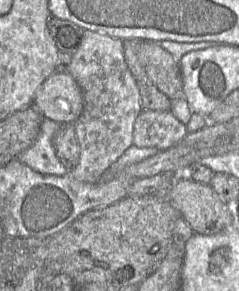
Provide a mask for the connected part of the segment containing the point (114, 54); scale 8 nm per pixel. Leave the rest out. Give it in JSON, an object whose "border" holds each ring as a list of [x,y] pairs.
{"border":[[[86,31],[78,51],[67,67],[83,95],[83,110],[73,123],[80,145],[76,167],[69,172],[76,180],[97,183],[100,176],[133,145],[136,118],[143,110],[136,81],[124,58],[123,41]]]}

